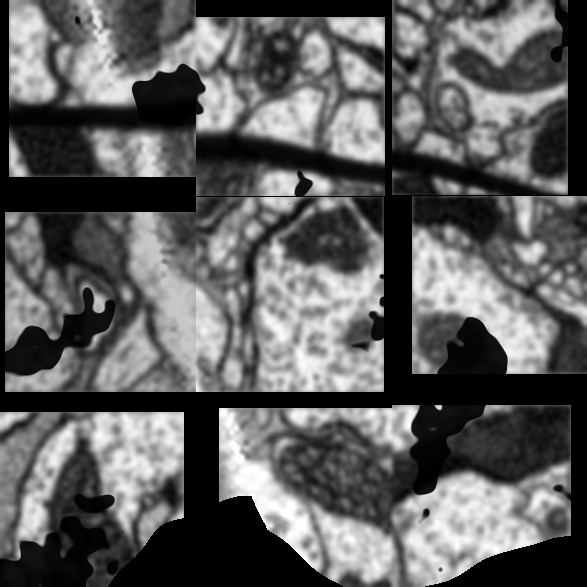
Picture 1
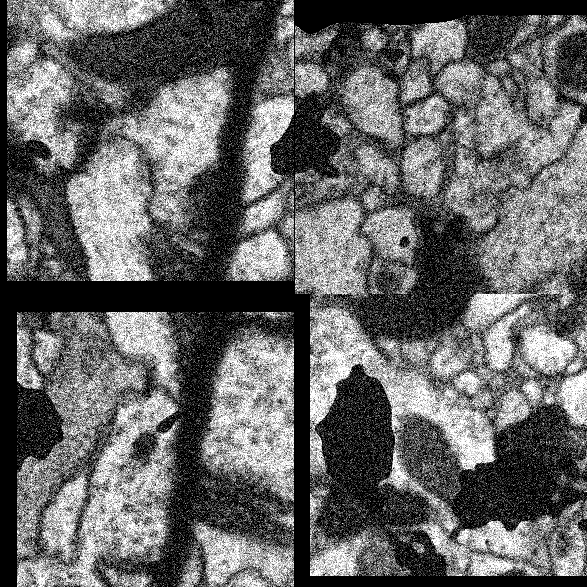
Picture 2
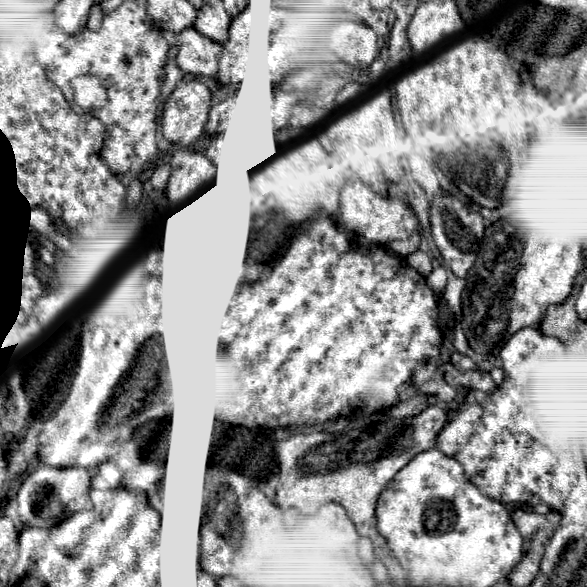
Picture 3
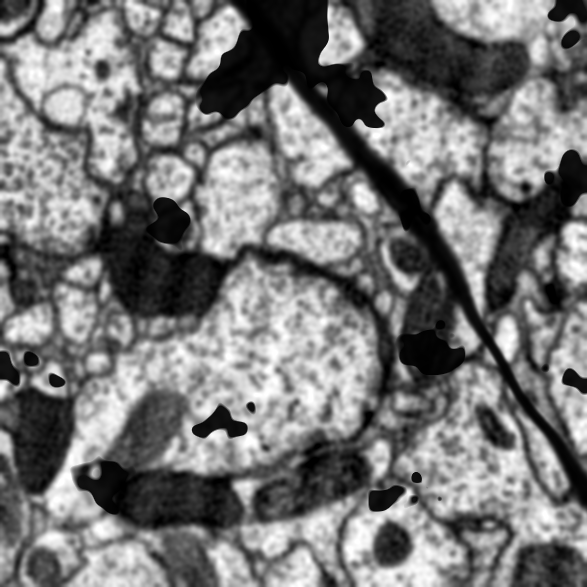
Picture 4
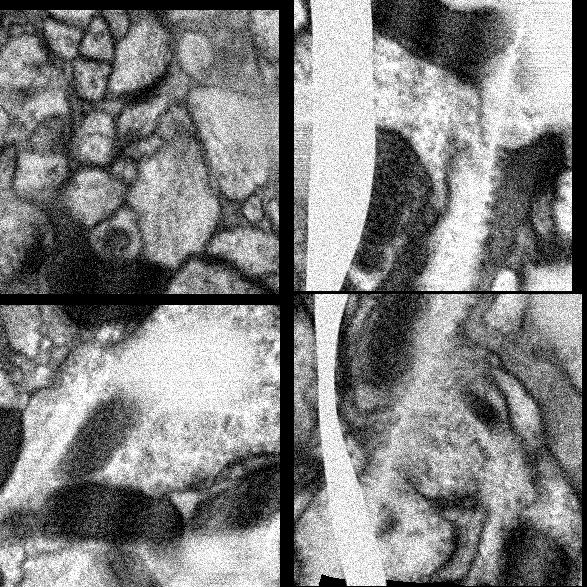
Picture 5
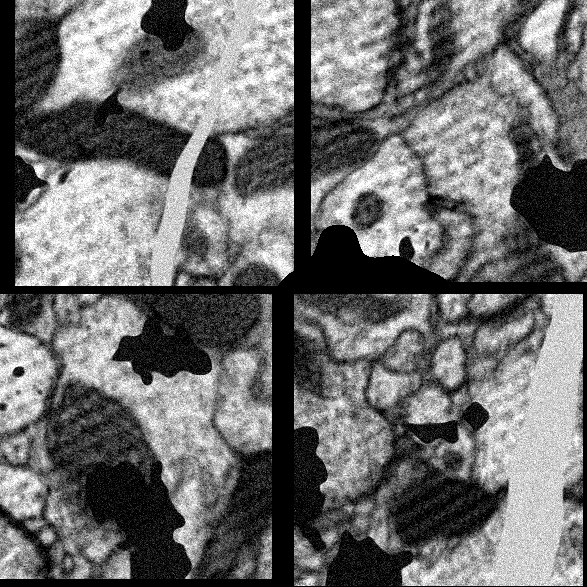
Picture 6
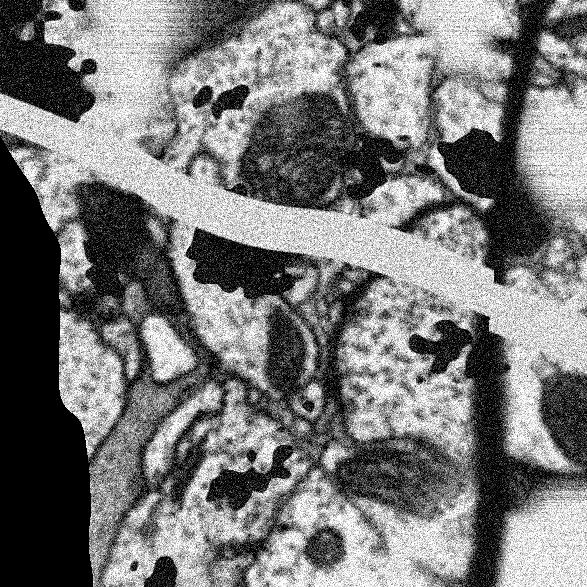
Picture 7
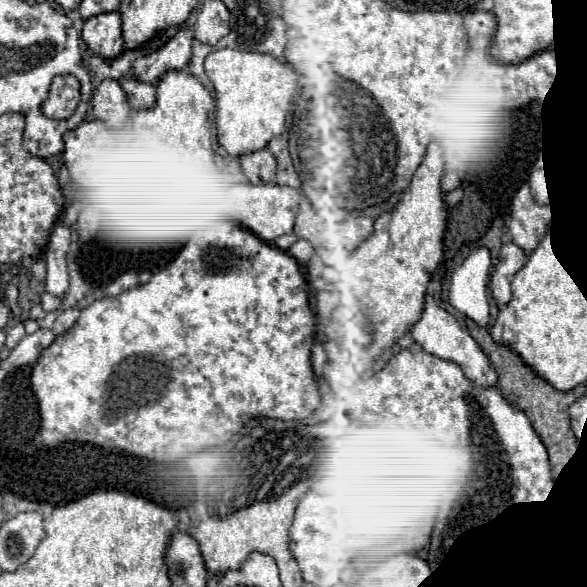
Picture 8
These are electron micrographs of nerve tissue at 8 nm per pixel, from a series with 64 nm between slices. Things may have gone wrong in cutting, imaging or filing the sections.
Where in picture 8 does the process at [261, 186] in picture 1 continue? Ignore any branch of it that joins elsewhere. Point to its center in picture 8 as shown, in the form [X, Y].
[268, 210]

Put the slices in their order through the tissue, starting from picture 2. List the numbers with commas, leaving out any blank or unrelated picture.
2, 3, 4, 5, 7, 6, 8, 1

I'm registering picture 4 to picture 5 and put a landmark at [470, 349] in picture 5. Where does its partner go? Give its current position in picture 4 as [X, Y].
[487, 379]

